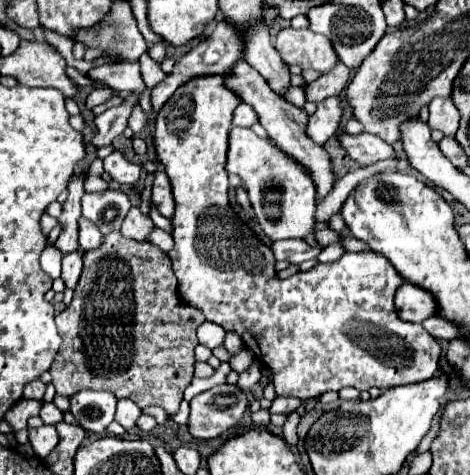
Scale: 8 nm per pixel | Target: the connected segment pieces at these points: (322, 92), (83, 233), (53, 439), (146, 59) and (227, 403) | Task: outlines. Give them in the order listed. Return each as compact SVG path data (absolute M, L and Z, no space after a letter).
M338 62L330 72L322 74L318 80L314 80L306 90L306 100L310 102L322 102L328 96L338 96L344 92L350 80L350 70Z
M80 218L78 222L78 234L80 234L80 248L82 250L94 250L102 244L102 234L98 230L98 226L92 226L92 222Z
M40 426L40 428L30 428L30 444L36 452L36 456L46 458L52 448L56 448L58 444L58 432L54 426Z
M142 54L140 56L140 66L142 66L142 78L147 88L152 90L158 84L164 80L164 72L160 68L160 64L156 64L148 54Z
M222 384L200 392L190 400L188 432L200 440L212 440L232 428L248 406L246 394L238 386Z

